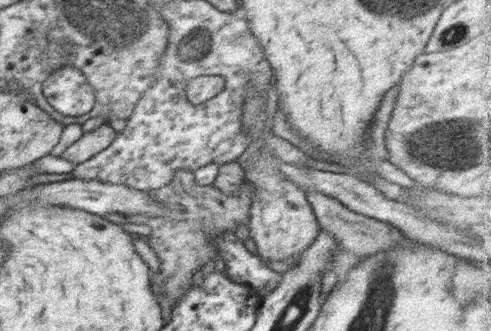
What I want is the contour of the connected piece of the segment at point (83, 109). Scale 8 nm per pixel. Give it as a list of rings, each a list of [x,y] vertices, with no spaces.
[[[72,65],[52,71],[41,88],[50,106],[66,116],[82,116],[92,110],[96,101],[93,86],[84,73]]]

